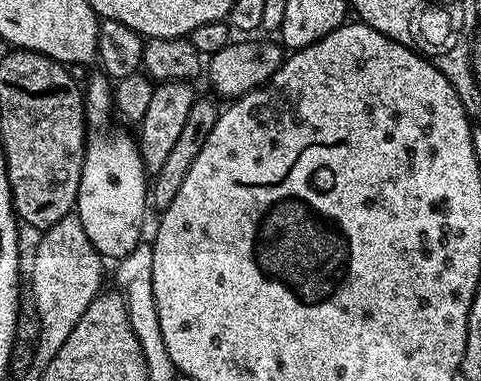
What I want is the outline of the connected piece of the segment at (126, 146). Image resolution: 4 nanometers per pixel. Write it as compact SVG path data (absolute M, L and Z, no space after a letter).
M126 133L116 134L114 141L87 140L82 154L76 214L83 224L84 231L88 233L89 239L95 245L96 251L106 259L126 257L131 248L143 240L142 220L146 217L146 209L148 210L148 174L137 140Z

